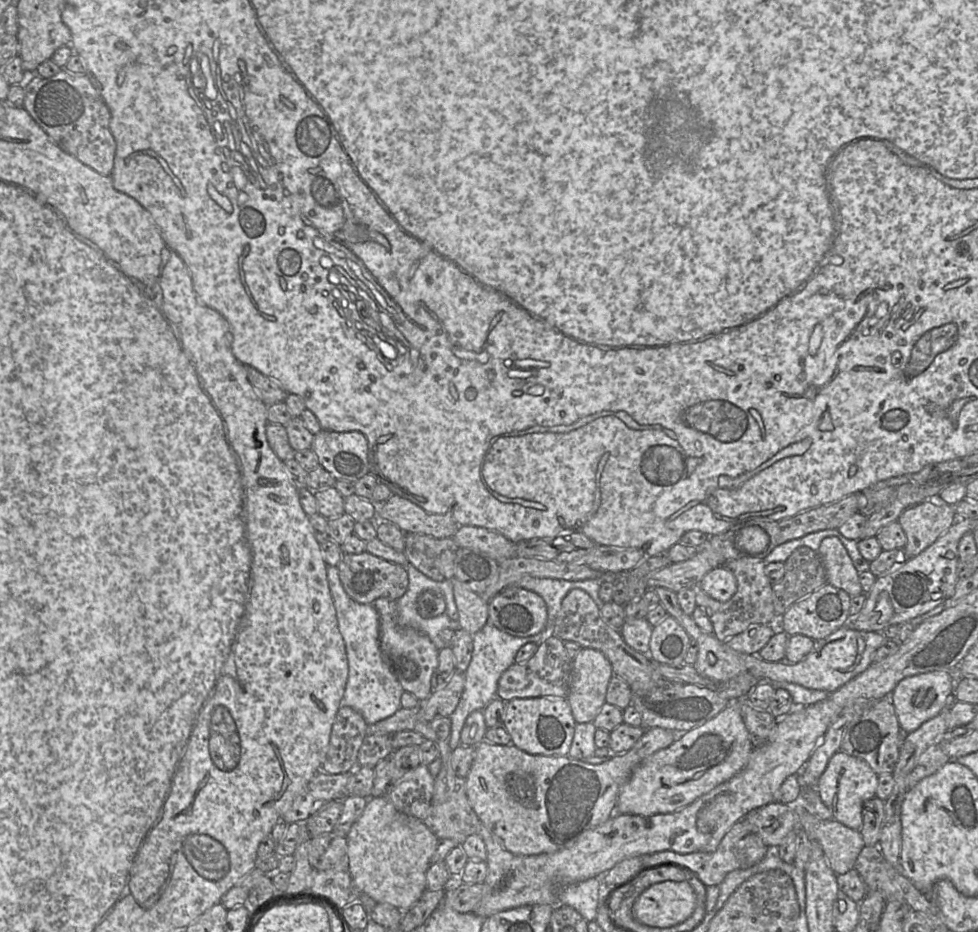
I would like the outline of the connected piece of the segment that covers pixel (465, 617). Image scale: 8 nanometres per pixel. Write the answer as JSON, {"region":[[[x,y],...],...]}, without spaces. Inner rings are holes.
{"region":[[[456,579],[453,580],[453,594],[459,627],[474,635],[488,623],[488,601]]]}

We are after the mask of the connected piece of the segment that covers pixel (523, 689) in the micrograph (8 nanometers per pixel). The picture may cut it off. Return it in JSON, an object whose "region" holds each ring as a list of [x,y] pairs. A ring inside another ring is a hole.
{"region":[[[554,635],[538,645],[536,653],[526,662],[514,663],[498,680],[496,697],[508,702],[518,698],[567,698],[572,682],[572,660],[564,642]]]}

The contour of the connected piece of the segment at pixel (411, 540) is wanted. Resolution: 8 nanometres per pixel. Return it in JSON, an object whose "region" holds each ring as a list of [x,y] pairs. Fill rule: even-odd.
{"region":[[[405,533],[404,554],[410,564],[435,581],[454,579],[454,561],[459,549],[452,538]]]}

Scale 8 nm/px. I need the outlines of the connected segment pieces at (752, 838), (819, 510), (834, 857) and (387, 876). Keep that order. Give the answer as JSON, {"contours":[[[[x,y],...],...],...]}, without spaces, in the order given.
{"contours":[[[[741,819],[735,823],[725,834],[714,852],[692,852],[680,854],[674,851],[661,851],[644,855],[643,866],[655,867],[661,864],[676,863],[688,868],[696,874],[705,886],[719,886],[726,875],[737,869],[747,869],[759,863],[768,853],[768,847],[761,838],[752,830],[746,820]]],[[[858,494],[822,505],[795,516],[778,521],[764,520],[762,528],[769,536],[767,548],[753,557],[764,559],[775,547],[789,540],[801,538],[809,533],[825,529],[838,529],[852,515],[859,512]]],[[[800,802],[788,803],[798,816],[799,826],[811,841],[817,841],[828,865],[836,875],[845,874],[855,866],[857,857],[865,847],[860,831],[851,829],[835,819],[823,820],[812,814]]],[[[387,796],[371,797],[347,836],[347,859],[356,887],[376,903],[410,909],[427,890],[426,872],[439,839],[422,820],[399,812]]]]}

